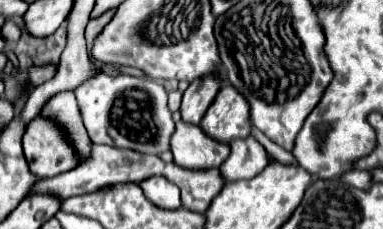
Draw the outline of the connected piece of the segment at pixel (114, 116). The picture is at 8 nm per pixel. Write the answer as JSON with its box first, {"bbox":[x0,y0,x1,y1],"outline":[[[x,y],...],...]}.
{"bbox":[75,70,175,156],"outline":[[[99,70],[89,84],[77,88],[75,96],[91,144],[109,144],[153,156],[169,150],[169,138],[175,132],[175,122],[167,106],[167,90],[157,80],[125,74],[111,78]]]}

